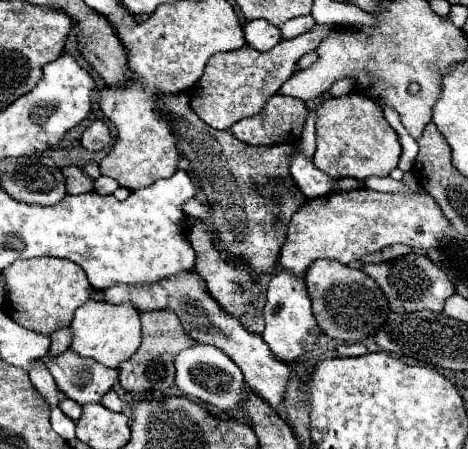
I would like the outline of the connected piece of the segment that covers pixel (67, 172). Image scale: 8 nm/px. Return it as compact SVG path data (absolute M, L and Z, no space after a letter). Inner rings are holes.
M62 167L62 175L66 179L66 191L70 195L80 195L92 191L92 179L88 179L78 167Z

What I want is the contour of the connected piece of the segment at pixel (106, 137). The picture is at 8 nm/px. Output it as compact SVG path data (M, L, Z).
M94 121L84 133L82 133L82 145L90 151L100 151L108 147L110 143L110 131L104 121Z

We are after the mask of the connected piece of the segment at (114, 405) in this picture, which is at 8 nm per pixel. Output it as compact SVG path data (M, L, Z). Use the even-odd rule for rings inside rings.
M108 391L104 397L102 397L102 401L100 401L106 409L110 409L110 411L122 411L122 401L120 401L120 397L116 395L116 391Z

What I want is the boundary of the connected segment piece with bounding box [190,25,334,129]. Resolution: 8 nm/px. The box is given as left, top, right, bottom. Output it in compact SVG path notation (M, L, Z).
M314 25L312 31L290 41L280 41L266 53L260 53L252 47L242 47L238 51L212 55L206 63L204 75L190 89L190 105L194 113L214 129L230 129L236 121L260 113L264 103L272 95L276 95L280 91L280 85L288 81L290 75L296 71L296 61L302 55L314 51L318 43L324 39L324 35L330 33L330 29L334 27Z

